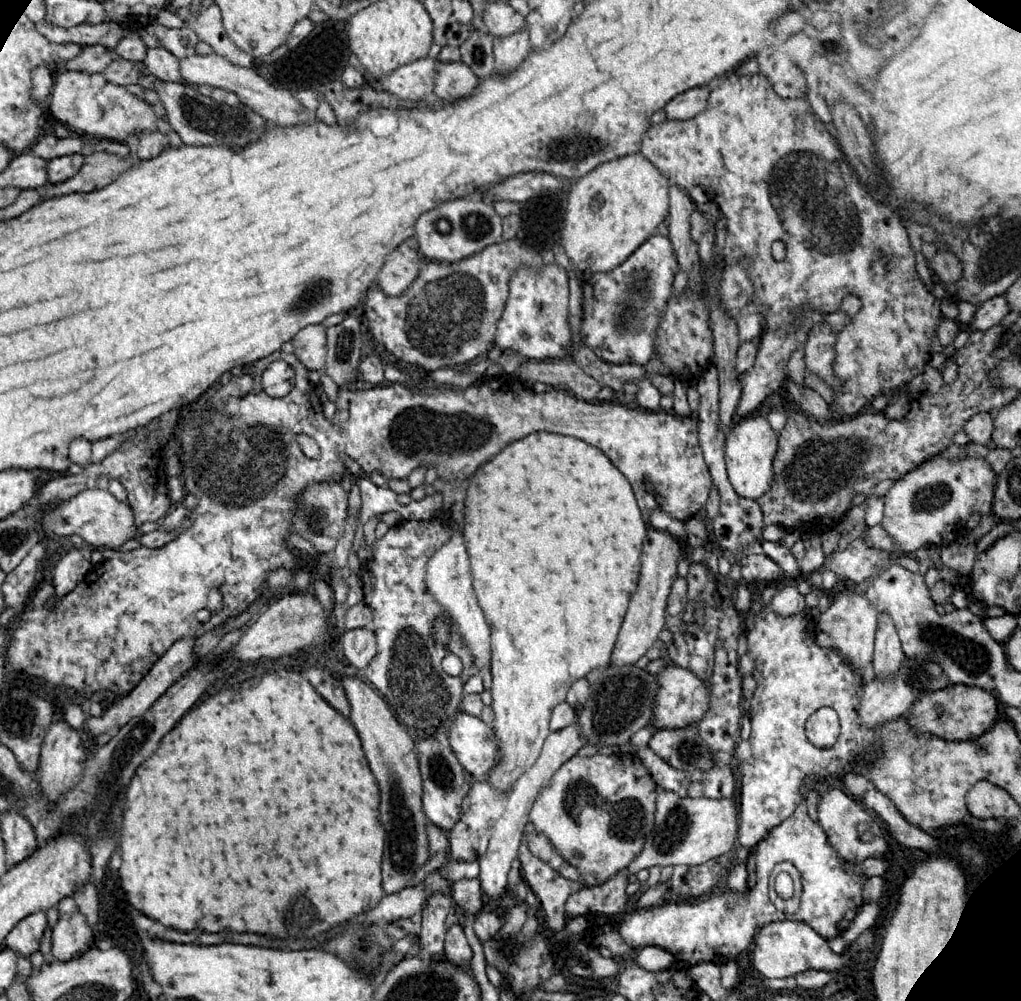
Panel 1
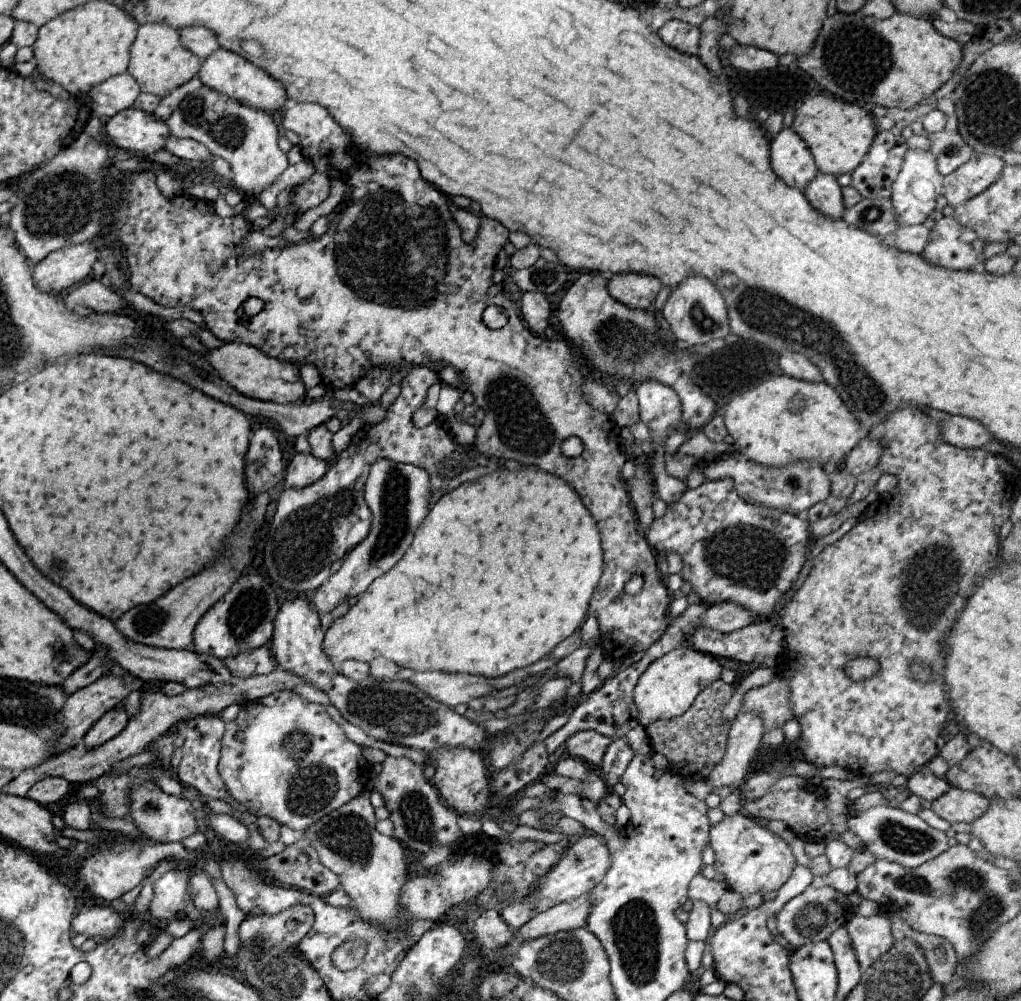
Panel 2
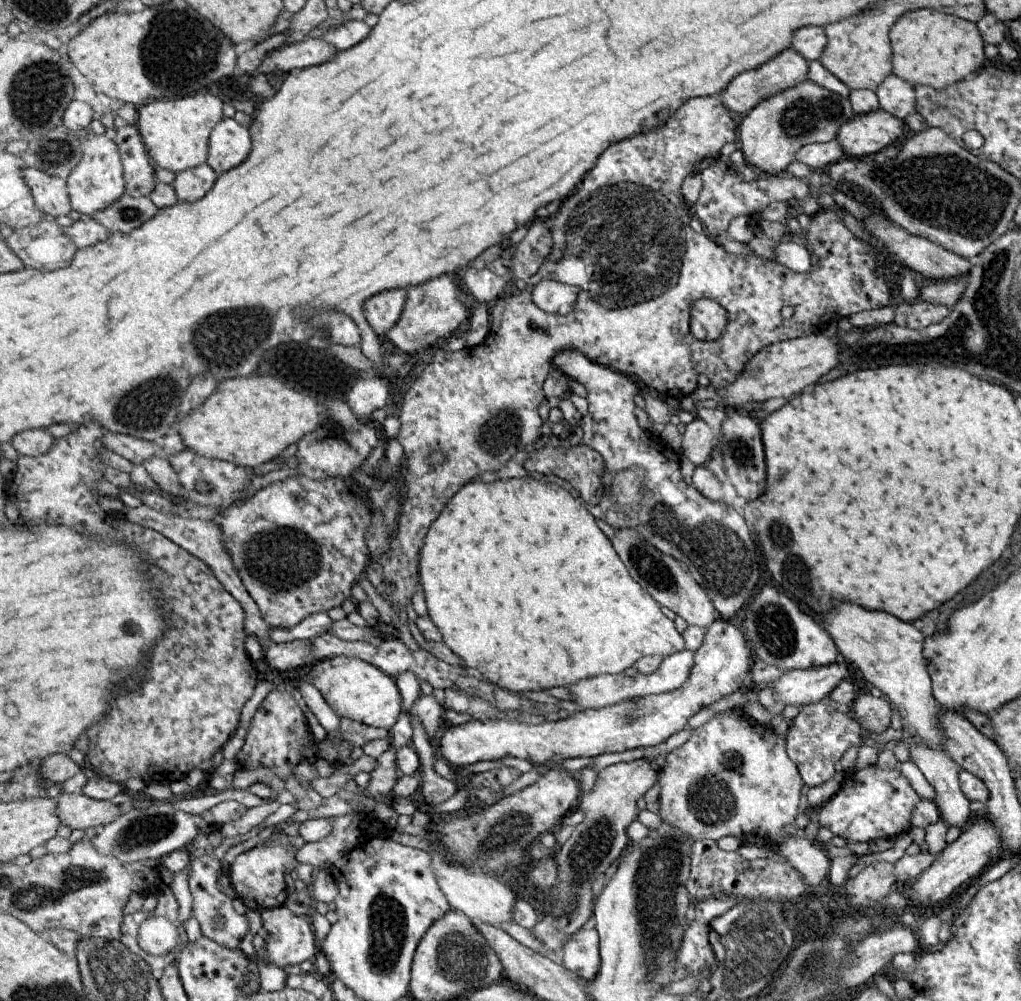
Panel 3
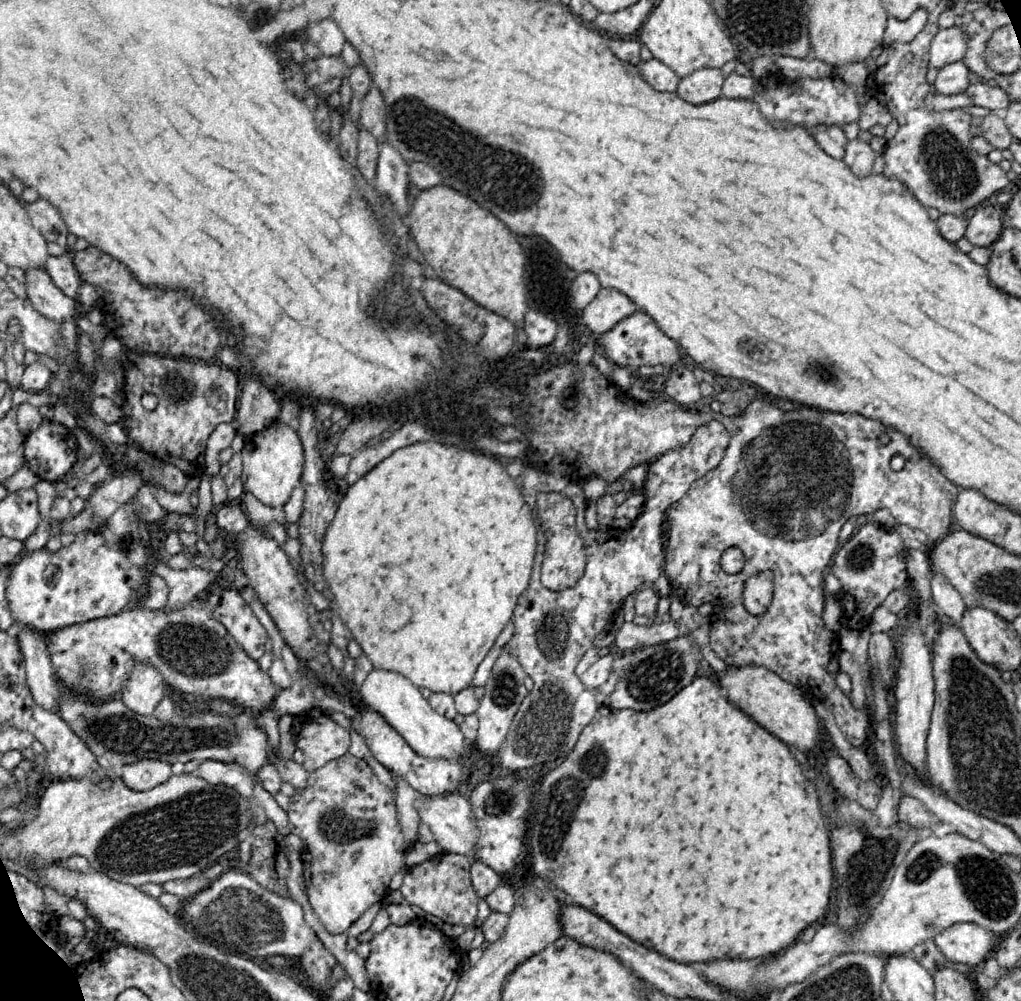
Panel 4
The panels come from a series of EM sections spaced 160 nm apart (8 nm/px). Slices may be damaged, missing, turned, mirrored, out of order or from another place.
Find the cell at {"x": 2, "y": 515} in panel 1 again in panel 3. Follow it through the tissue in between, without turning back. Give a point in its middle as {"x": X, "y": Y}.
{"x": 786, "y": 69}

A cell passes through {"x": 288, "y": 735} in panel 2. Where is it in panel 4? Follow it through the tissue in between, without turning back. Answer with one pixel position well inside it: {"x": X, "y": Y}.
{"x": 345, "y": 817}

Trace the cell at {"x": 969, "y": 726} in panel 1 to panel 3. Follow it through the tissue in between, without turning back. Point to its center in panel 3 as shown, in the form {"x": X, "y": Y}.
{"x": 452, "y": 959}

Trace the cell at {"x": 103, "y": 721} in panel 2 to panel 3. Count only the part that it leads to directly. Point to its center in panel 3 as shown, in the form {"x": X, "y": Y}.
{"x": 935, "y": 767}

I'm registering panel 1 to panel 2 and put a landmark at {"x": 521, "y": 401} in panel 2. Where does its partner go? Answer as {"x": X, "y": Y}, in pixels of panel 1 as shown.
{"x": 435, "y": 435}

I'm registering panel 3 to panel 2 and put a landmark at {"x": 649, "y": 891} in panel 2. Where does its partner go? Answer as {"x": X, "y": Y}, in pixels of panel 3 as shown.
{"x": 371, "y": 891}

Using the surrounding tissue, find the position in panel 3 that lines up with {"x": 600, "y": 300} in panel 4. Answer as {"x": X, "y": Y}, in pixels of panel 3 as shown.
{"x": 373, "y": 328}

